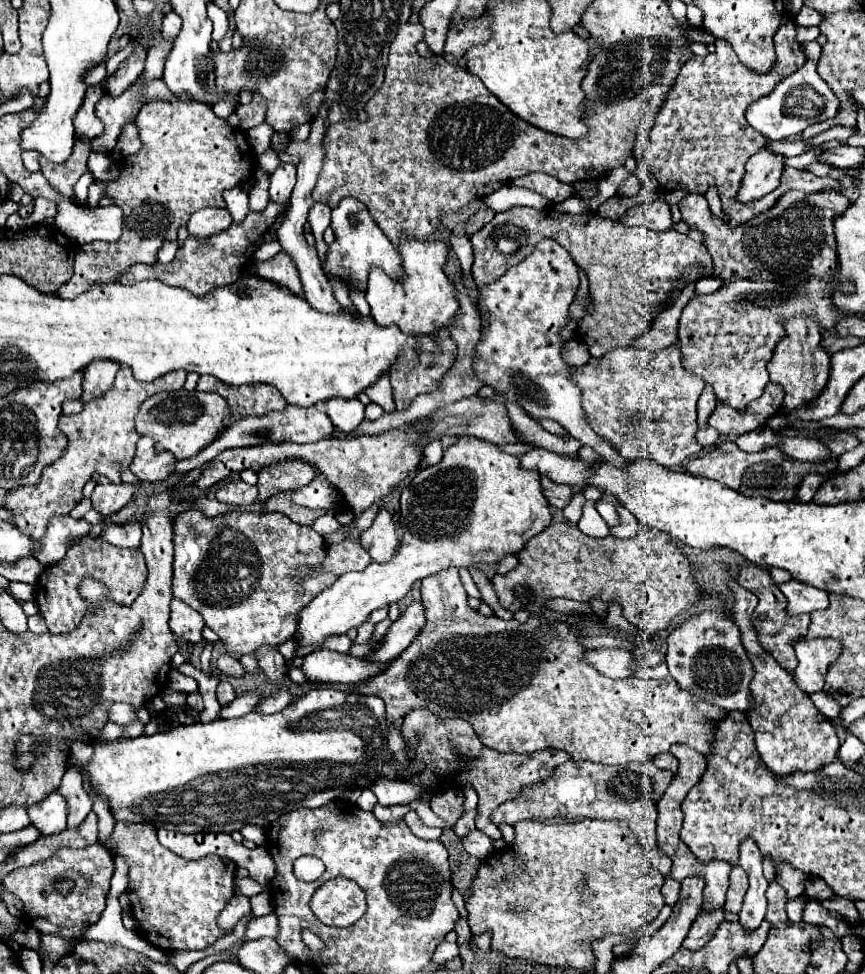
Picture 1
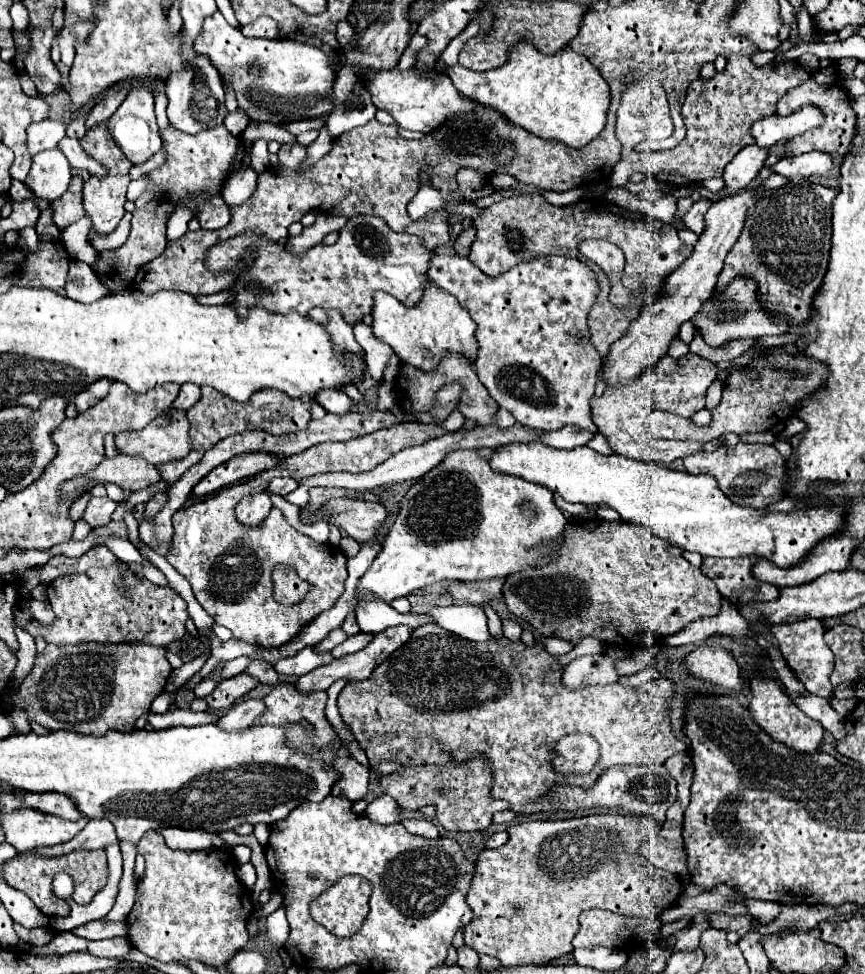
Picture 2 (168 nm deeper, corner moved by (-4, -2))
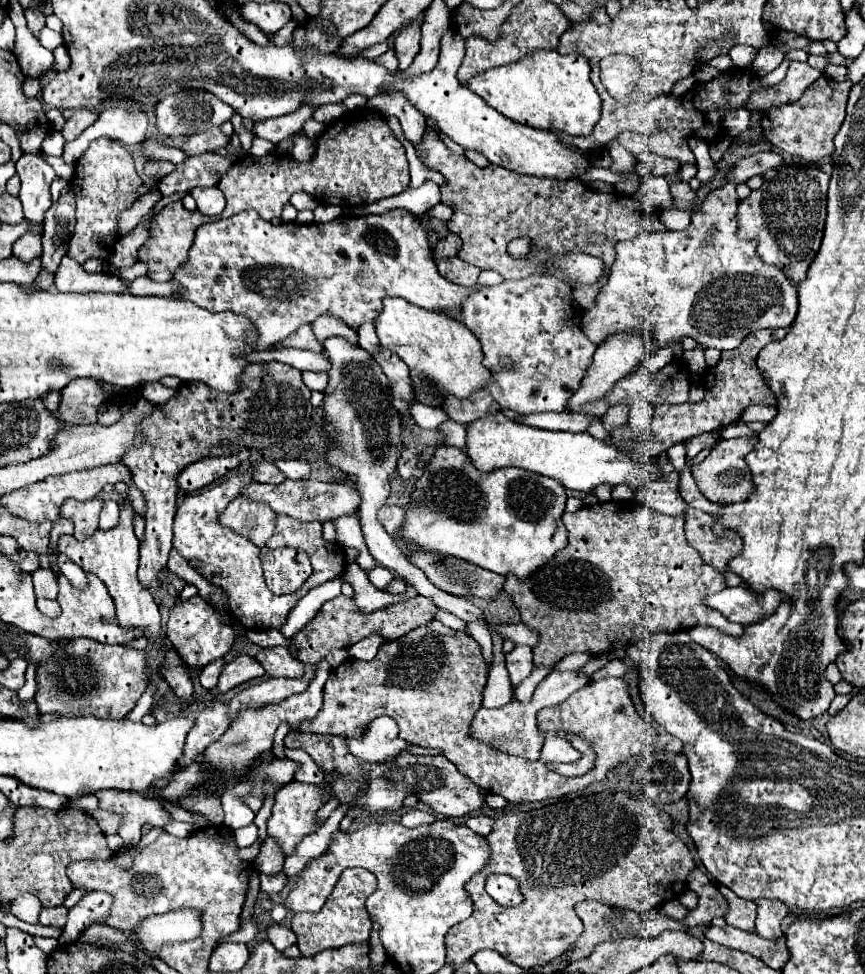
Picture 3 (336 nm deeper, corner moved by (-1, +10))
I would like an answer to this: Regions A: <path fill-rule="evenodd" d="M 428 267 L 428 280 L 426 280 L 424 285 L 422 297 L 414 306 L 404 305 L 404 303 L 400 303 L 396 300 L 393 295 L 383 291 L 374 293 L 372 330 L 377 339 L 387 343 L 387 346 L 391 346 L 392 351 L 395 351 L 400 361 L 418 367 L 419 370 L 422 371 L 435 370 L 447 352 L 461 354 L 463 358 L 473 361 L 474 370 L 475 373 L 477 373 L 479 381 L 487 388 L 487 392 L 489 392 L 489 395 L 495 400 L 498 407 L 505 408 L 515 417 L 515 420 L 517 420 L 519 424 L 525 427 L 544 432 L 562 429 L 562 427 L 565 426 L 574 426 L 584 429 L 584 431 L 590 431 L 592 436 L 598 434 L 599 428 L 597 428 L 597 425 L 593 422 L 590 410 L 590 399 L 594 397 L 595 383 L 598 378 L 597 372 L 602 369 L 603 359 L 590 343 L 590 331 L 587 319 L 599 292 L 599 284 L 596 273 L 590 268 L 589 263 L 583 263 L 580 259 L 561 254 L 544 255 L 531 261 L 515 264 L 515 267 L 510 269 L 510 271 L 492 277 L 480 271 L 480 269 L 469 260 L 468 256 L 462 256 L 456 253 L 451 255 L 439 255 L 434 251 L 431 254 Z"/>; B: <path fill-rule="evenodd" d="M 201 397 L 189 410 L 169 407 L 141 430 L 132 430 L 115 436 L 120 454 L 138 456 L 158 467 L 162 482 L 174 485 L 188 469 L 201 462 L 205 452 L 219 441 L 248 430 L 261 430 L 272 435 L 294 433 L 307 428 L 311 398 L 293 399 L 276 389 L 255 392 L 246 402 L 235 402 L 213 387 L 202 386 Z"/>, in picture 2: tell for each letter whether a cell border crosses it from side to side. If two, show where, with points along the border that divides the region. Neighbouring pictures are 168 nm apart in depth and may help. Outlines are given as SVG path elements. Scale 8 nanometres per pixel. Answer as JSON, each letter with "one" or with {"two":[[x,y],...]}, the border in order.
{"A":{"two":[[428,278],[449,292],[475,323],[477,351],[473,361]]},"B":{"two":[[187,410],[186,417],[191,437],[190,451],[183,458],[162,462],[156,466]]}}

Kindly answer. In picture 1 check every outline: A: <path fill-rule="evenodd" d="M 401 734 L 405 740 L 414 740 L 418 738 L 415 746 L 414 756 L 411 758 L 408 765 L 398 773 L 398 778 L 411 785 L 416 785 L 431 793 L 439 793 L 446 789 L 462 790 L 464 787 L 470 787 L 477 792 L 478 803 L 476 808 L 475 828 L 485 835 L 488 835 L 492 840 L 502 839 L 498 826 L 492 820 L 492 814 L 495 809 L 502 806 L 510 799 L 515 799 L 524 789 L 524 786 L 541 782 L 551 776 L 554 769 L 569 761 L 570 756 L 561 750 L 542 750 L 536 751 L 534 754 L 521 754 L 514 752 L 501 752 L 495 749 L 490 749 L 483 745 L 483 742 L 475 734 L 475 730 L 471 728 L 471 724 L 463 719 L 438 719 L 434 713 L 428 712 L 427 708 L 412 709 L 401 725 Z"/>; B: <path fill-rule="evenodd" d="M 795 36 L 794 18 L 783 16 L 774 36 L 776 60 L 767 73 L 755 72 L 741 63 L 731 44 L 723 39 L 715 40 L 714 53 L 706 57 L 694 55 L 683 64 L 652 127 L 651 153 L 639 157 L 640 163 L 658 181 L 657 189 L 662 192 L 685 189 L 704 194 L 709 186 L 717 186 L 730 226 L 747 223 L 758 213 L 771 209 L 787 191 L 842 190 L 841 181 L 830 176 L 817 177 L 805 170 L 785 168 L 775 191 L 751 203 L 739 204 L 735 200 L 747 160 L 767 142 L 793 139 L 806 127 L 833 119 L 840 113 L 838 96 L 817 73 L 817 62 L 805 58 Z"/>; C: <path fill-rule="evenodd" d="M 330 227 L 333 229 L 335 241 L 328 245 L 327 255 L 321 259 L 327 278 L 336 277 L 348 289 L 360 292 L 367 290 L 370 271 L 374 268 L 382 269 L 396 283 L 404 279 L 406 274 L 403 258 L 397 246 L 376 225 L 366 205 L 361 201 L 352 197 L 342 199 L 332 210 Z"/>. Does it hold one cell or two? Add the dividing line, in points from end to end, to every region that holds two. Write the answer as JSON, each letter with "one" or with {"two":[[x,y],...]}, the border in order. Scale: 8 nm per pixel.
{"A":"one","B":{"two":[[807,59],[743,113],[746,122],[768,141]]},"C":"one"}

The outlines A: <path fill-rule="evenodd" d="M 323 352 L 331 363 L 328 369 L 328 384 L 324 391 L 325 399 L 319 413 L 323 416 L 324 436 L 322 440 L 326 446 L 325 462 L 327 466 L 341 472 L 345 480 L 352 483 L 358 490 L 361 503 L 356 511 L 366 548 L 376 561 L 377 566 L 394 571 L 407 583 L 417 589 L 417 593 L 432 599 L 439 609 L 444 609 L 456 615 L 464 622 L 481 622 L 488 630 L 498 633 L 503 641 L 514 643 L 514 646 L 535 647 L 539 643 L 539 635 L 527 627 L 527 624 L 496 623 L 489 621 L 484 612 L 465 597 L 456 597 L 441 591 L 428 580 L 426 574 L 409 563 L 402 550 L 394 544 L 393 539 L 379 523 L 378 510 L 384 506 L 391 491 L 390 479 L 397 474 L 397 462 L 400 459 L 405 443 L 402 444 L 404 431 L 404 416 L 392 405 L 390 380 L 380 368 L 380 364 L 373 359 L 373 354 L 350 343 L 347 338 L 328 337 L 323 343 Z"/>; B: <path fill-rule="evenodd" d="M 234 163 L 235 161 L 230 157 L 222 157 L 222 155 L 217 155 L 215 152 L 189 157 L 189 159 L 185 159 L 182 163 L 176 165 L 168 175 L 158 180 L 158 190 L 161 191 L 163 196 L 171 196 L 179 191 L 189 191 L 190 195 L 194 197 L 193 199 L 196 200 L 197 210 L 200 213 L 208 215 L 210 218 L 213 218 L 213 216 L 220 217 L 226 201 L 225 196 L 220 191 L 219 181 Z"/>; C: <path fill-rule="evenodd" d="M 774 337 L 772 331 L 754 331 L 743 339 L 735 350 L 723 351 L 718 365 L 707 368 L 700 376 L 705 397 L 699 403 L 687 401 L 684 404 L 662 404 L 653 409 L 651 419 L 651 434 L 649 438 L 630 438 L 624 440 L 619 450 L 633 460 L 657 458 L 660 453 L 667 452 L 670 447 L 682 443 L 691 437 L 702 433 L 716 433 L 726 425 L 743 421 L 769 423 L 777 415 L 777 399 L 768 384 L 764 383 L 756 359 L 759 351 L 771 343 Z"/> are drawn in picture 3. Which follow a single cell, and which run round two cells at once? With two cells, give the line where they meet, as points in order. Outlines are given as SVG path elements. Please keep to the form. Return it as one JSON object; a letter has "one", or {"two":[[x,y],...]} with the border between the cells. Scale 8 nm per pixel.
{"A":"one","B":{"two":[[218,186],[198,185],[189,191]]},"C":{"two":[[775,406],[756,403],[749,405],[742,412],[741,420]]}}

